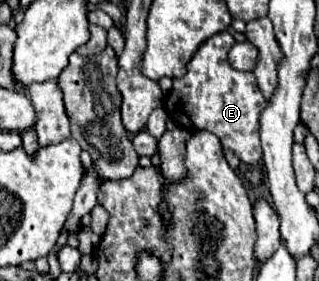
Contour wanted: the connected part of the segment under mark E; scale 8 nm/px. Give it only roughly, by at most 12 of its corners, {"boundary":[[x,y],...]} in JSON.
{"boundary":[[209,37],[163,101],[189,131],[211,131],[245,165],[263,165],[257,87]]}

